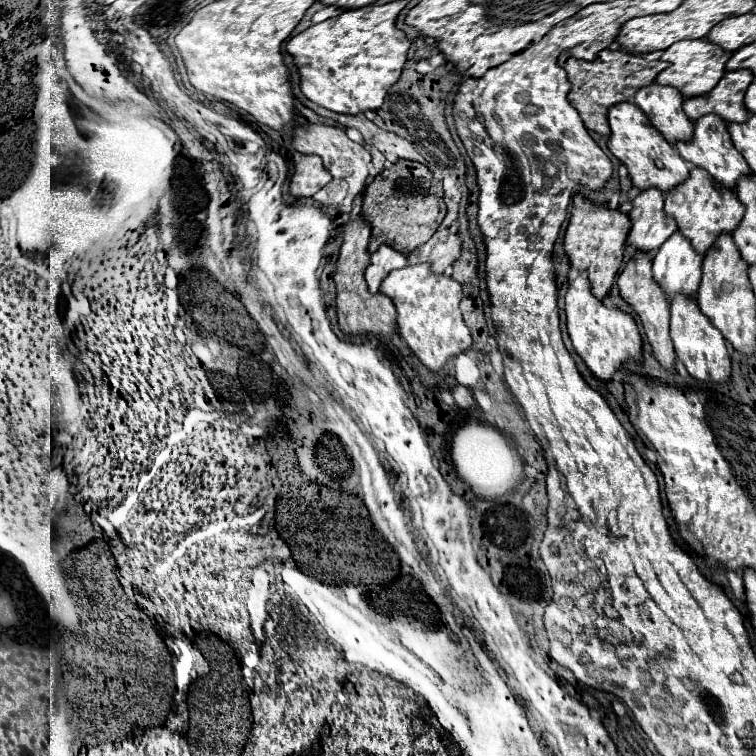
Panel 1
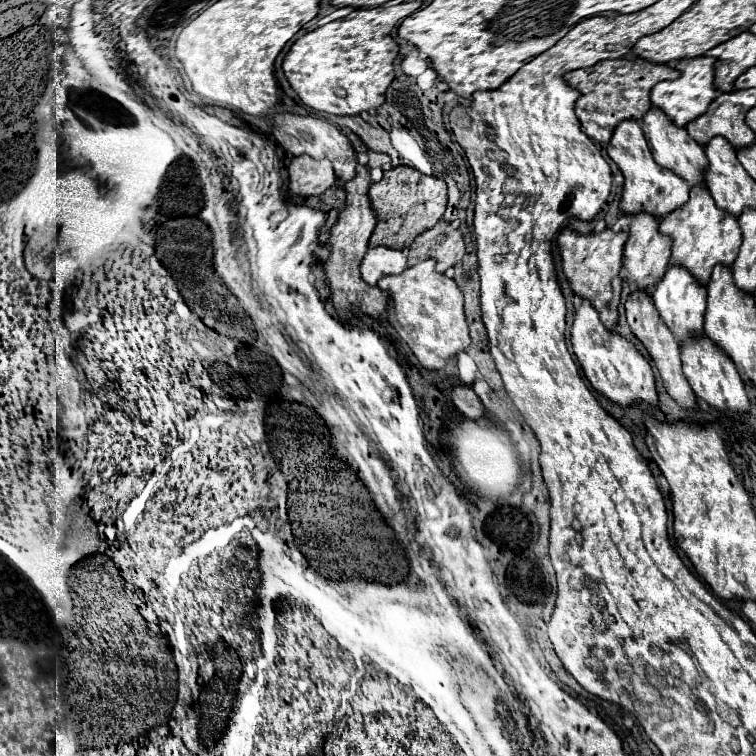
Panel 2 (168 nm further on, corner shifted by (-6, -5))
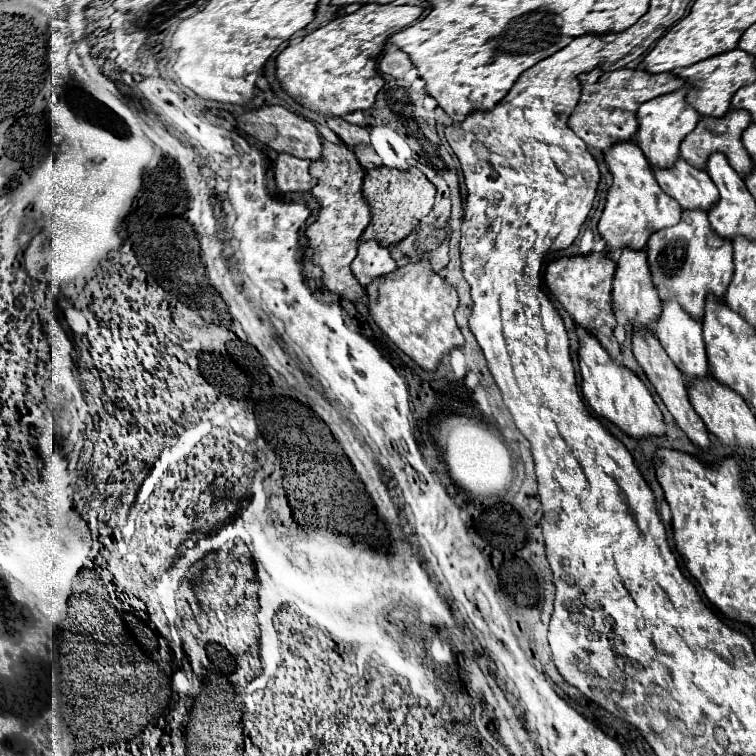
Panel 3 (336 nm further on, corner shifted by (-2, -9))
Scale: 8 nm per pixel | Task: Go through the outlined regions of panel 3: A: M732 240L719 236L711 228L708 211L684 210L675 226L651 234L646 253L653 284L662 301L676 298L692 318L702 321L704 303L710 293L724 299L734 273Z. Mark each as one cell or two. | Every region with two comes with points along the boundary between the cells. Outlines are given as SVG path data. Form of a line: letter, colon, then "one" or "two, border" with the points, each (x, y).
A: one

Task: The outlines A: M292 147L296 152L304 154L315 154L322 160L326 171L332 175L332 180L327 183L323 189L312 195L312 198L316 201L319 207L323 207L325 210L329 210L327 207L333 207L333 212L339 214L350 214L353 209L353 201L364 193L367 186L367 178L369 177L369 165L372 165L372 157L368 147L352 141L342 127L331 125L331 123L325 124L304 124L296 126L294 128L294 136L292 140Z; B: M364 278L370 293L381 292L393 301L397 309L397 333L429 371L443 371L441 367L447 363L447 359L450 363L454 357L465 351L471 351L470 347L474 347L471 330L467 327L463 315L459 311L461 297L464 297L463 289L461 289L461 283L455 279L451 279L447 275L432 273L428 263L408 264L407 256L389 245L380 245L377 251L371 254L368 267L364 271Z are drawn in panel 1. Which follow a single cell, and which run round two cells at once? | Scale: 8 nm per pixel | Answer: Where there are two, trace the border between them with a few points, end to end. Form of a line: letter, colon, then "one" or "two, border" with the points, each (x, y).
A: one
B: two, border (407, 264), (392, 270), (380, 283), (379, 291)

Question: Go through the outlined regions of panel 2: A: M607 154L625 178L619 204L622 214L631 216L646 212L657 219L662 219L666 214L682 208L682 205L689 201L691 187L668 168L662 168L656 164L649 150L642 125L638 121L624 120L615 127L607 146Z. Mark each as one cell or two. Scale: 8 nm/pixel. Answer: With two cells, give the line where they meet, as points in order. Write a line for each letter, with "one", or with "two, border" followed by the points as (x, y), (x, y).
A: one

